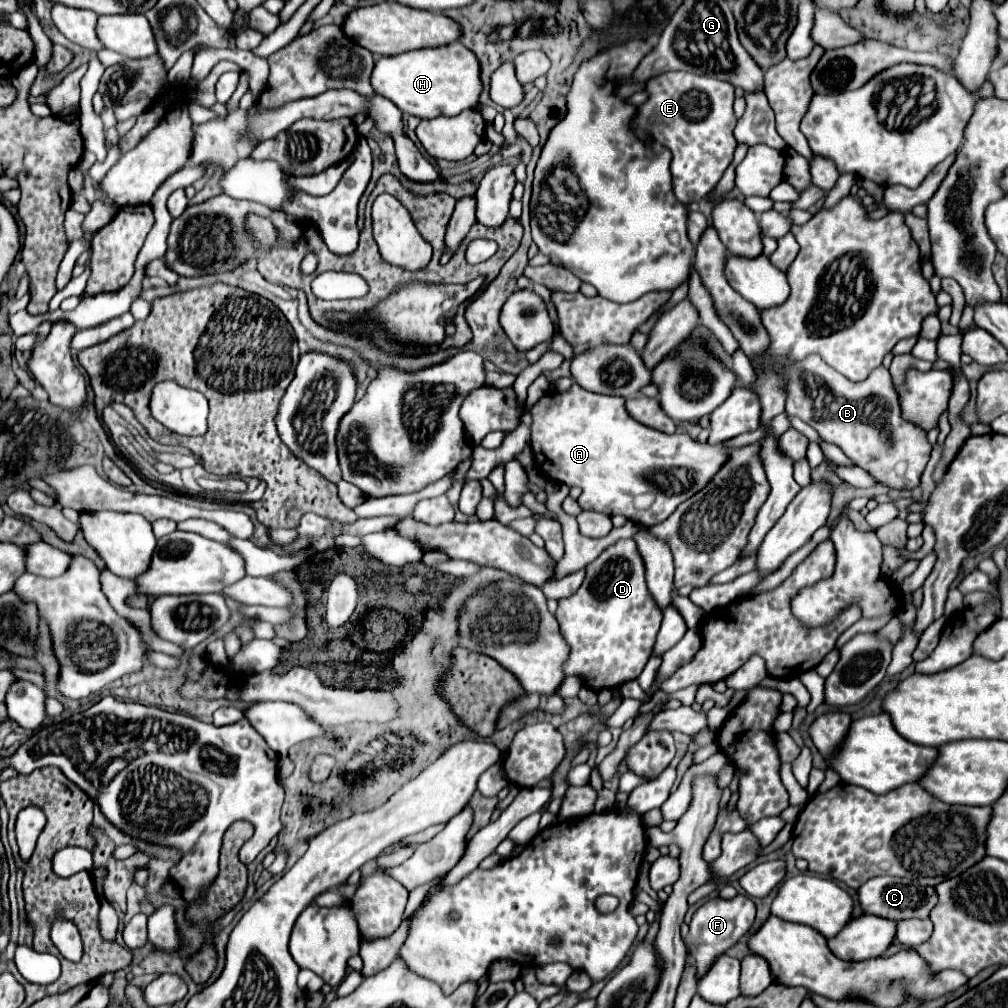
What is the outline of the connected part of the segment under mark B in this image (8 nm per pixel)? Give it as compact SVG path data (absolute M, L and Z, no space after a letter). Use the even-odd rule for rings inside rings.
M808 355L798 363L788 363L784 377L788 415L800 417L814 427L824 441L838 445L844 455L868 471L878 485L888 489L918 487L932 445L926 439L926 431L902 419L892 375L886 367L876 367L866 381L854 383L836 373L820 355Z

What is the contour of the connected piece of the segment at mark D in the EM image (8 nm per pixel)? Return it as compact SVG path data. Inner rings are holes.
M618 539L586 567L588 573L580 589L558 601L556 619L570 647L564 675L576 675L594 693L638 679L652 655L662 611L646 587L642 565L636 543Z

